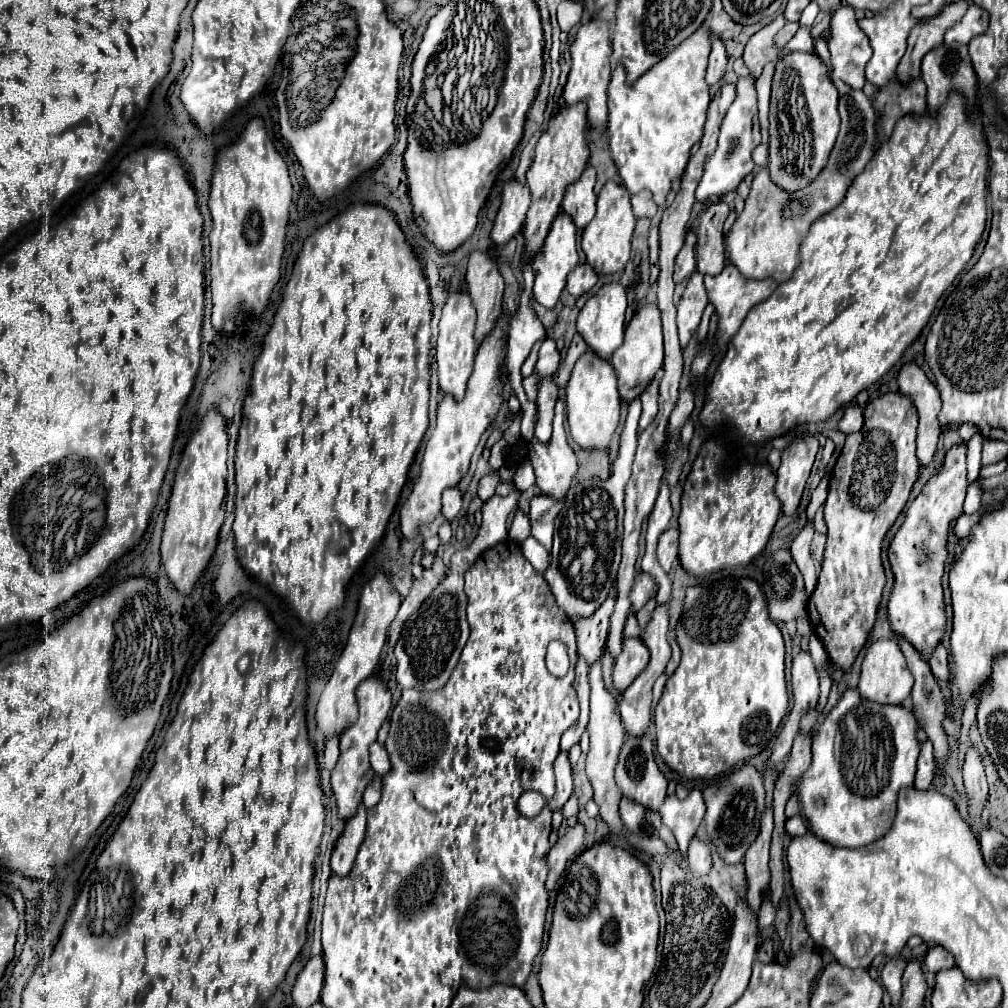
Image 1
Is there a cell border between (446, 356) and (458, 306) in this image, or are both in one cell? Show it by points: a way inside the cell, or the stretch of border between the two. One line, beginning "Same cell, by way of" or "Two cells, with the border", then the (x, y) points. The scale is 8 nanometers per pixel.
Same cell, by way of (448, 350)

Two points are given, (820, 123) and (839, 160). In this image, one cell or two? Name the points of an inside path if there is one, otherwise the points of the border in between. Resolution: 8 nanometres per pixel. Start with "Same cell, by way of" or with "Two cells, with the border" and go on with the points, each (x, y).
Two cells, with the border (808, 184), (810, 184), (819, 175), (819, 172), (821, 172), (821, 170), (826, 166), (831, 150), (834, 148), (840, 130), (837, 88)

